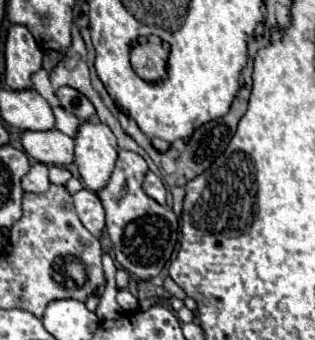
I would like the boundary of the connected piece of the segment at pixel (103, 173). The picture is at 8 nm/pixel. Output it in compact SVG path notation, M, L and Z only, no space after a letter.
M91 118L89 122L81 122L75 138L75 164L79 174L89 190L101 190L117 160L117 138L111 128Z

